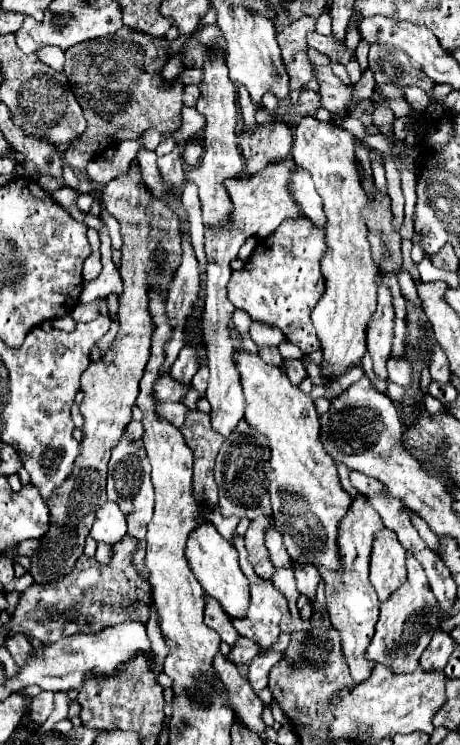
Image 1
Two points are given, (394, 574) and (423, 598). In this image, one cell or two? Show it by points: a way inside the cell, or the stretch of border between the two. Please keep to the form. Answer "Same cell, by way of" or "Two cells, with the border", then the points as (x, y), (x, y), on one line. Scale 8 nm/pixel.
Two cells, with the border (380, 602), (389, 599), (407, 580), (406, 552)

